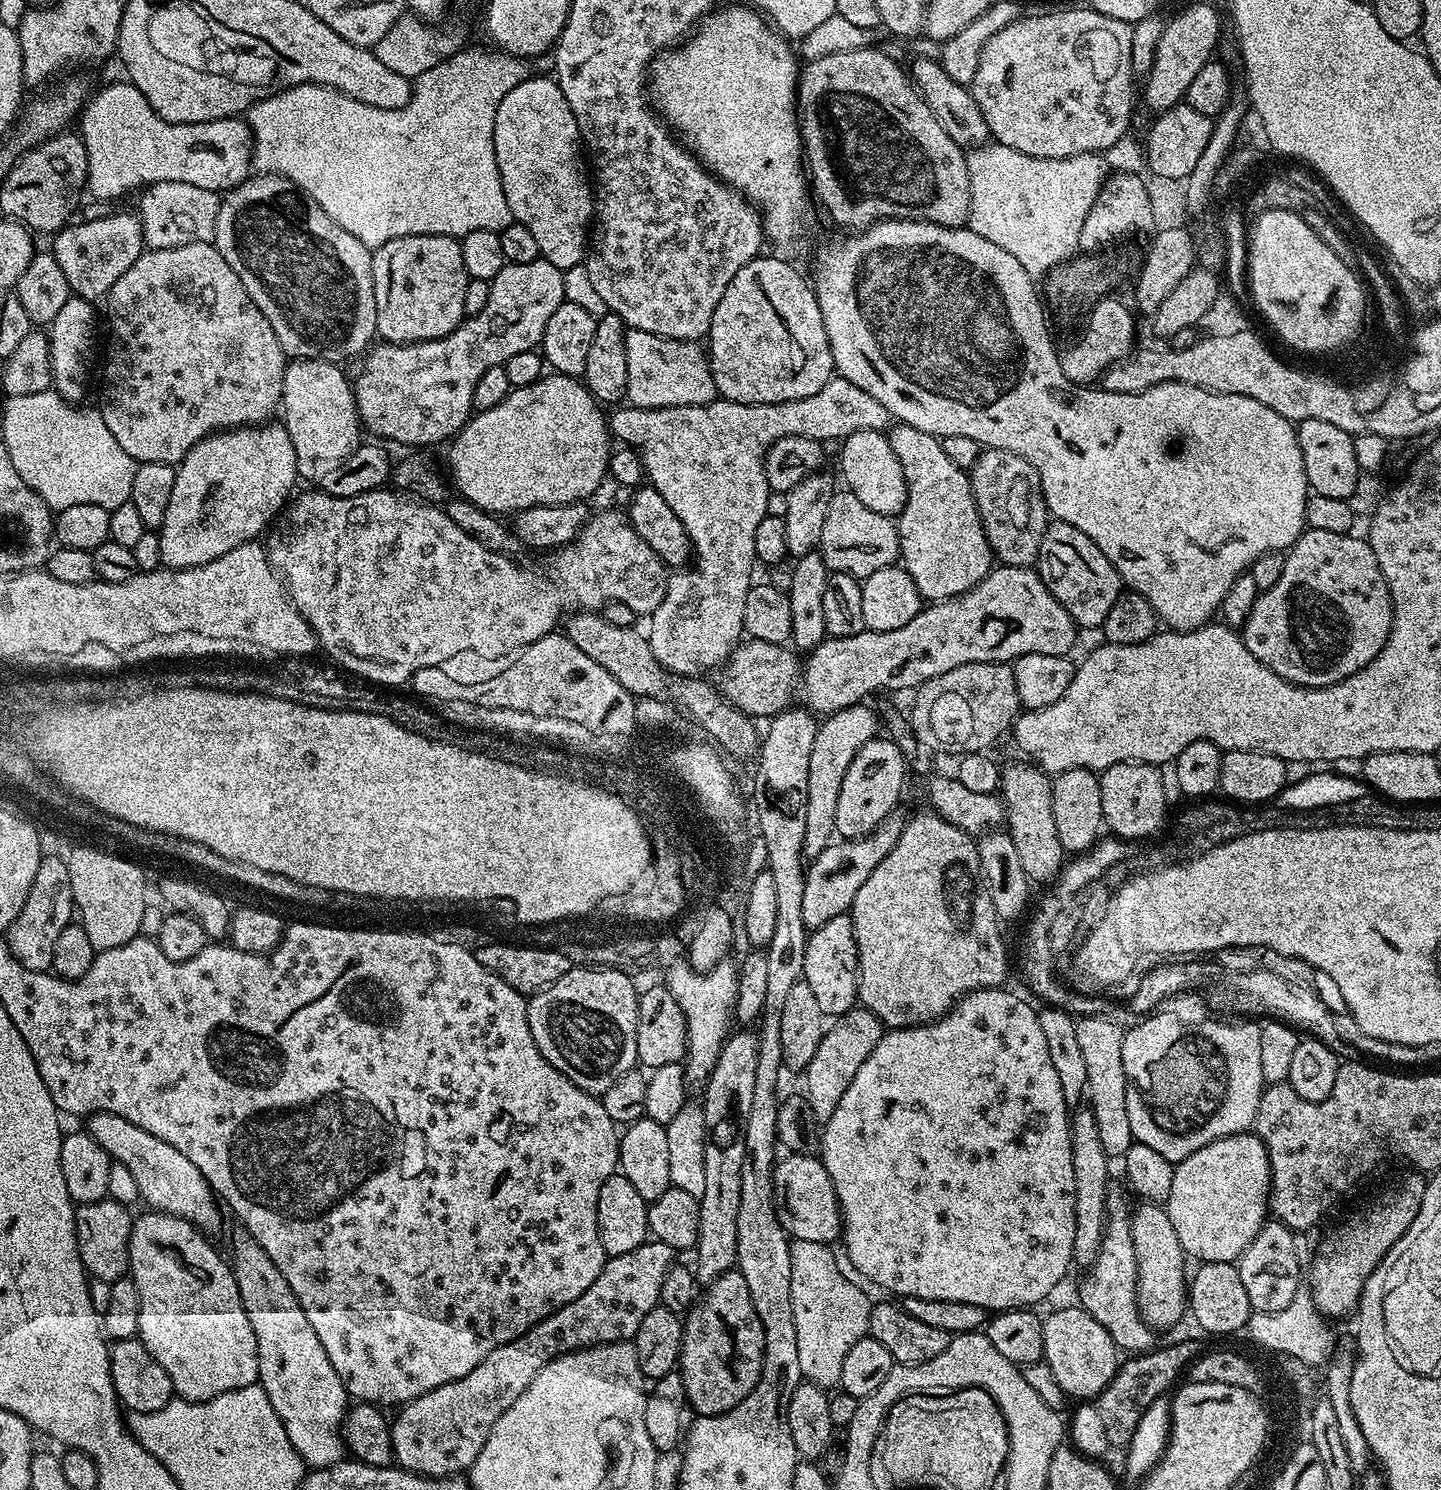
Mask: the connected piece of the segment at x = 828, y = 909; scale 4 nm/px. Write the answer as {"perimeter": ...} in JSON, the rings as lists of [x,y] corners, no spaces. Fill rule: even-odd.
{"perimeter":[[[896,814],[886,817],[869,836],[860,836],[856,840],[841,839],[839,842],[829,844],[826,850],[822,850],[822,854],[815,856],[807,865],[802,890],[802,922],[805,928],[809,930],[820,928],[826,922],[830,922],[830,918],[845,915],[851,909],[854,894],[858,894],[862,882],[866,882],[866,878],[874,874],[874,866],[878,866],[878,862],[882,862],[882,858],[886,858],[886,854],[890,854],[890,850],[898,842],[902,827],[901,817],[898,817]]]}

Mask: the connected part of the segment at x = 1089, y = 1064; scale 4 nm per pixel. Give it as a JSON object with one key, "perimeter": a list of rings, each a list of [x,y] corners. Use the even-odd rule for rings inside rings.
{"perimeter":[[[1081,1016],[1076,1020],[1078,1043],[1086,1061],[1086,1100],[1094,1114],[1094,1122],[1098,1122],[1098,1138],[1102,1138],[1102,1146],[1109,1158],[1123,1157],[1133,1146],[1130,1130],[1130,1114],[1126,1114],[1126,1070],[1122,1066],[1122,1042],[1125,1029],[1119,1028],[1114,1022],[1106,1022],[1106,1018],[1097,1016]]]}

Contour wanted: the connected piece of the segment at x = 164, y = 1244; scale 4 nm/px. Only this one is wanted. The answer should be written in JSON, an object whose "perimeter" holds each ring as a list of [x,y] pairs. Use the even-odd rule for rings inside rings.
{"perimeter":[[[144,1210],[141,1216],[137,1215],[132,1222],[132,1233],[130,1234],[130,1254],[128,1255],[128,1266],[130,1279],[138,1286],[138,1298],[140,1299],[140,1313],[138,1314],[138,1326],[140,1331],[138,1338],[154,1354],[158,1366],[170,1374],[173,1393],[181,1400],[190,1402],[206,1402],[218,1394],[226,1394],[230,1390],[238,1390],[242,1386],[250,1386],[260,1379],[258,1374],[258,1346],[254,1338],[254,1330],[250,1330],[250,1318],[246,1318],[246,1310],[242,1306],[242,1298],[238,1294],[238,1282],[232,1273],[231,1263],[224,1260],[216,1253],[216,1248],[211,1244],[209,1237],[195,1228],[190,1222],[186,1222],[177,1216],[171,1216],[165,1212],[155,1210]]]}

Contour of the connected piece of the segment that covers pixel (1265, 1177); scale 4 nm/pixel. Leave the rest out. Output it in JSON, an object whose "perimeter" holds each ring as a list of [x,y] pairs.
{"perimeter":[[[1246,1131],[1239,1132],[1233,1136],[1227,1136],[1226,1138],[1218,1138],[1206,1146],[1202,1146],[1202,1150],[1190,1154],[1190,1158],[1179,1161],[1174,1167],[1174,1182],[1170,1182],[1170,1194],[1166,1201],[1166,1207],[1170,1214],[1170,1222],[1174,1222],[1174,1231],[1178,1234],[1178,1242],[1182,1242],[1185,1253],[1189,1257],[1197,1256],[1197,1261],[1200,1262],[1209,1260],[1210,1262],[1226,1262],[1227,1264],[1231,1264],[1239,1261],[1240,1256],[1254,1242],[1254,1238],[1260,1232],[1261,1226],[1269,1219],[1271,1195],[1272,1171],[1270,1170],[1268,1151],[1259,1136],[1253,1134],[1251,1131]]]}

